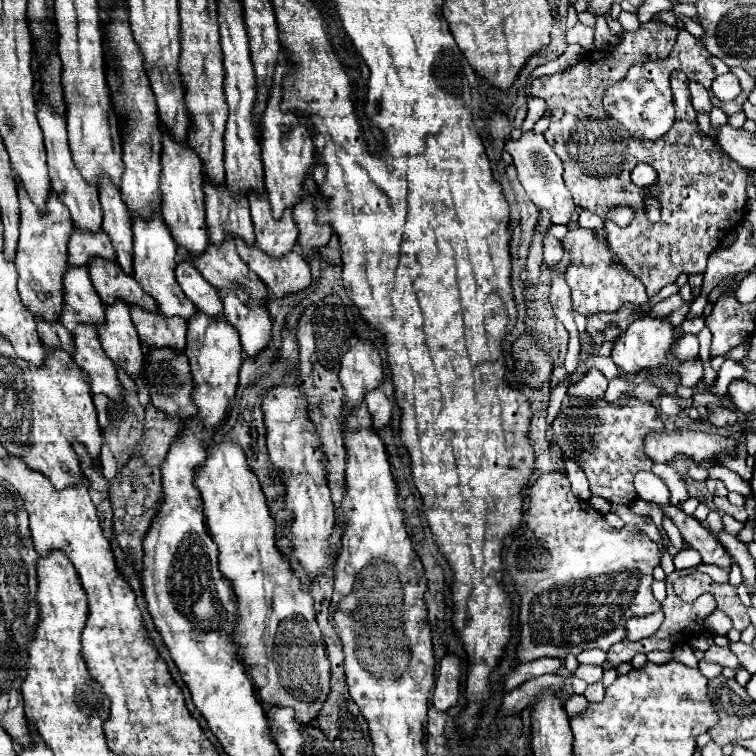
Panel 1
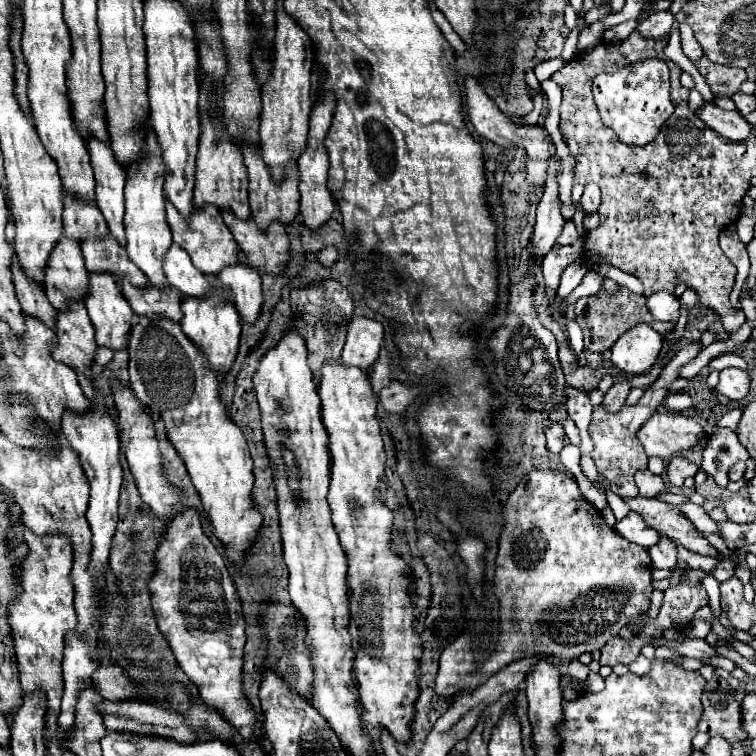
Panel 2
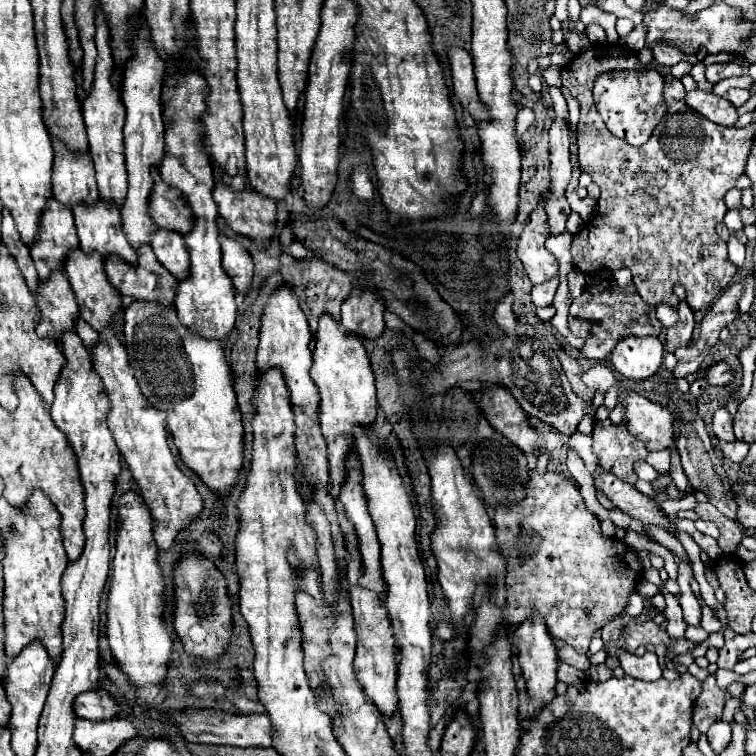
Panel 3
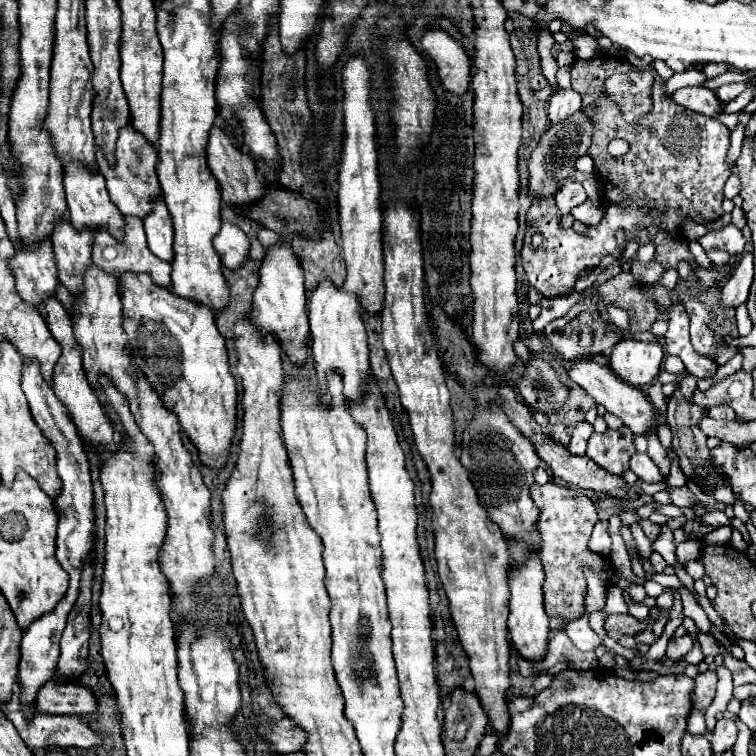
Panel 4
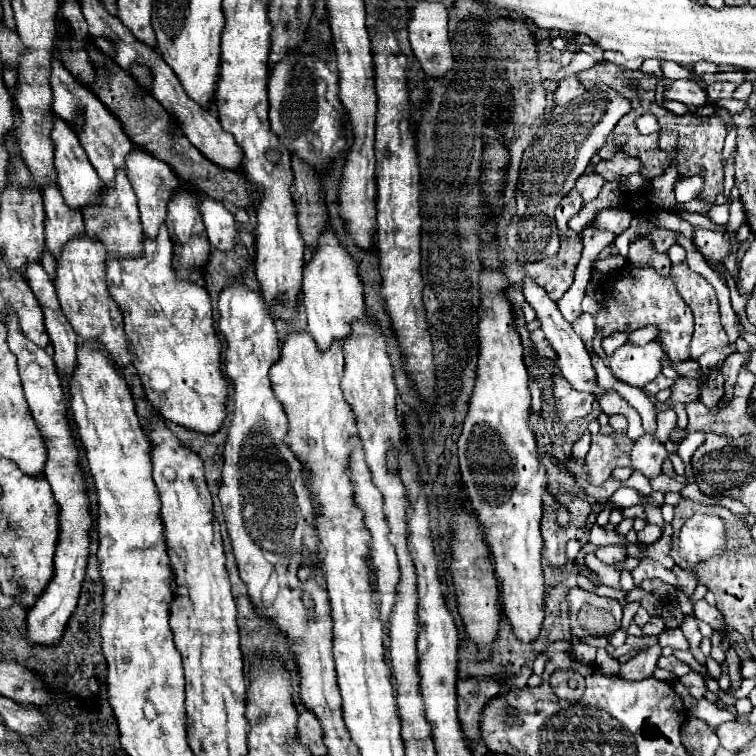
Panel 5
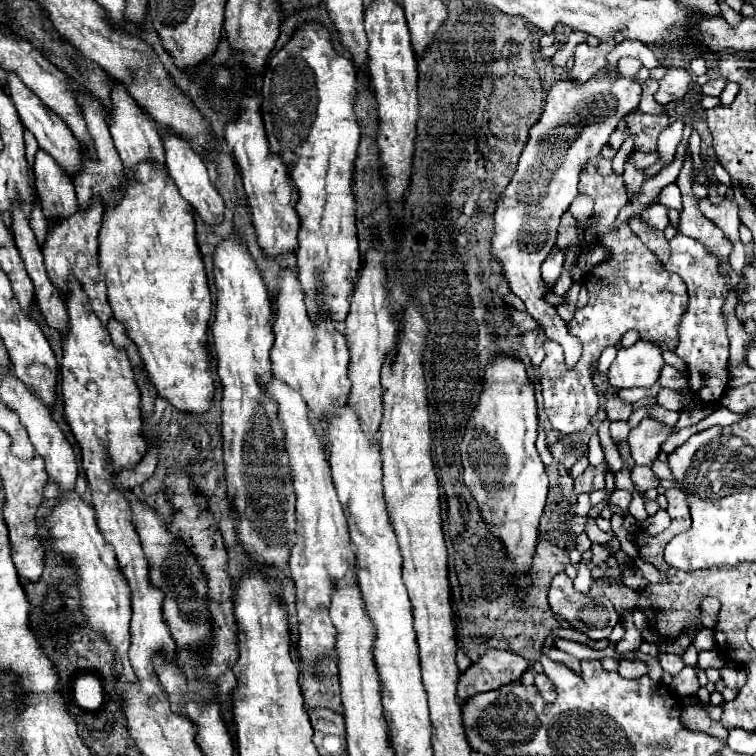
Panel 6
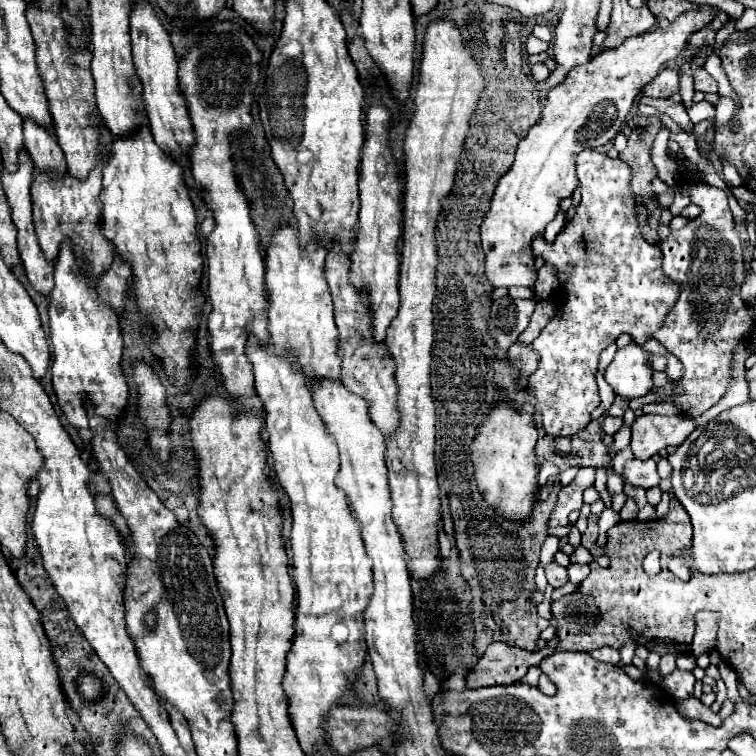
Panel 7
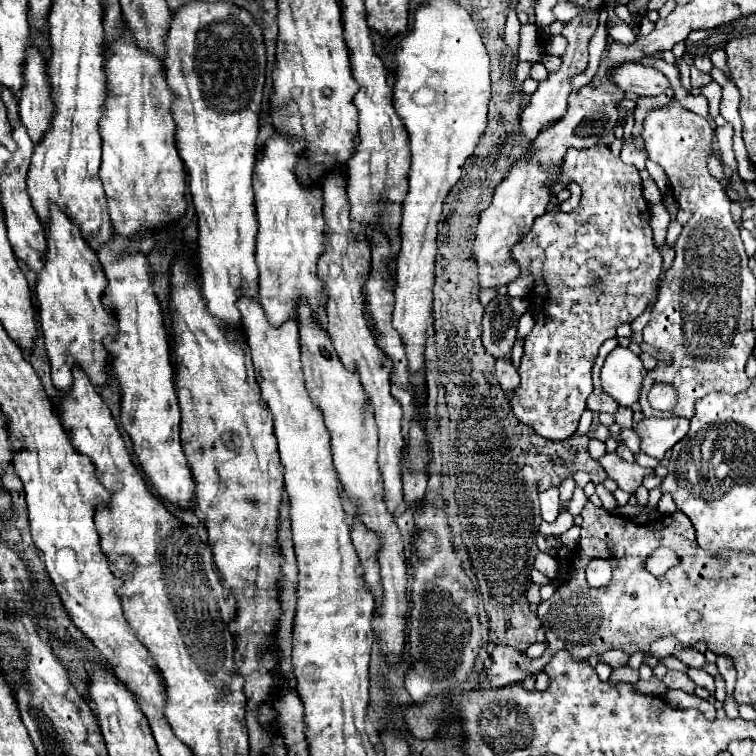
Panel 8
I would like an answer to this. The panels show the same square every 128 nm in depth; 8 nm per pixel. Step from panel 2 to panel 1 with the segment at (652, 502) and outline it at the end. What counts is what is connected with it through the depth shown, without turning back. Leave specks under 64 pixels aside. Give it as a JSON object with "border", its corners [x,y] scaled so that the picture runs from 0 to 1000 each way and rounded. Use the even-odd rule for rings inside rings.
{"border":[[[889,667],[886,669],[870,669],[870,672],[878,677],[881,685],[886,685],[897,696],[897,701],[902,706],[902,714],[913,725],[918,725],[918,728],[926,730],[931,746],[947,746],[952,751],[966,754],[968,738],[955,725],[955,720],[942,709],[942,704],[937,704],[918,683],[905,680],[899,672],[894,672]]]}

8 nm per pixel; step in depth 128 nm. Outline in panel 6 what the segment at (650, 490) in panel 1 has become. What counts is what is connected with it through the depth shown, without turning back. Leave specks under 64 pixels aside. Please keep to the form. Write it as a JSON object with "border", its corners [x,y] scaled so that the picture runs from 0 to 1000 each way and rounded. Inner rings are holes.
{"border":[[[852,553],[841,566],[836,566],[831,587],[839,611],[847,616],[860,616],[868,608],[873,590],[889,577],[892,566],[894,563],[884,563],[865,553]]]}

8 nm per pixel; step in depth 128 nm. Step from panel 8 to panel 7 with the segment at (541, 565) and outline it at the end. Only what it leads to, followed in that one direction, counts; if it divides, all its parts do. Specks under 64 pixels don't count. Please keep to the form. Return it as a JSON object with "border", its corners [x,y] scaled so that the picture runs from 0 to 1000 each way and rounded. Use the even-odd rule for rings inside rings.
{"border":[[[728,743],[720,749],[720,757],[722,757],[722,765],[725,765],[725,772],[730,772],[733,778],[741,778],[751,770],[751,759],[749,759],[749,751],[735,746],[735,743]]]}

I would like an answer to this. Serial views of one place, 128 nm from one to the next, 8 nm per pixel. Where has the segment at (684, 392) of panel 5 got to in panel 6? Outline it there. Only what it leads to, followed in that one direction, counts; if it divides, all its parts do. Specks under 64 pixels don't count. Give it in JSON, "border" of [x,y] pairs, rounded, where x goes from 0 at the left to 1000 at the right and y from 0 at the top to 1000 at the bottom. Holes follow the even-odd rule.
{"border":[[[878,484],[876,492],[873,492],[873,503],[870,503],[876,511],[886,513],[886,516],[910,516],[910,503],[907,503],[907,495],[899,495],[894,487],[889,484]]]}

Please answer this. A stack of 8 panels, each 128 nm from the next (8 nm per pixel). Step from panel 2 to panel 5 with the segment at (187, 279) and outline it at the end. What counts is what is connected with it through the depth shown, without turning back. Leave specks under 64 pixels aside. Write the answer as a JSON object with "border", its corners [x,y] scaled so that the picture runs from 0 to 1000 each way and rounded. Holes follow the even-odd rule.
{"border":[[[177,193],[177,198],[169,201],[169,206],[167,206],[167,230],[169,230],[169,238],[175,241],[175,249],[177,249],[180,262],[183,262],[183,275],[185,275],[185,286],[188,286],[190,310],[204,315],[209,310],[212,296],[220,291],[222,267],[228,265],[228,259],[233,257],[233,251],[238,246],[235,233],[220,214],[209,212],[206,206],[188,198],[185,193]]]}

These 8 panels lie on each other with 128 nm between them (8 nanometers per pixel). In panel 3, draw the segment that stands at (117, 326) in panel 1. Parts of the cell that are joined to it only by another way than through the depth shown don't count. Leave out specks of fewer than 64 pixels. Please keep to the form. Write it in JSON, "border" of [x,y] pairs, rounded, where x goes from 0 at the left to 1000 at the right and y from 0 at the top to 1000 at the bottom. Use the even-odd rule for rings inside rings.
{"border":[[[106,328],[95,331],[87,344],[85,344],[85,357],[90,362],[93,378],[98,384],[103,407],[106,407],[106,418],[124,434],[124,437],[135,437],[143,426],[151,426],[151,415],[159,407],[159,392],[151,389],[151,381],[146,378],[138,357],[135,357],[135,339],[122,333],[122,336],[111,336]]]}

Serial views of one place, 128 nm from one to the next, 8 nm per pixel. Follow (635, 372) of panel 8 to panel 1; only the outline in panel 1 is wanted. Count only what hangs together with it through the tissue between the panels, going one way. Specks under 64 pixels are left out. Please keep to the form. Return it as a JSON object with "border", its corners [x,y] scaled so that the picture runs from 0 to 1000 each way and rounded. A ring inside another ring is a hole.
{"border":[[[847,421],[812,452],[810,476],[825,492],[847,492],[870,487],[881,479],[881,466],[889,458],[892,434],[878,423]]]}

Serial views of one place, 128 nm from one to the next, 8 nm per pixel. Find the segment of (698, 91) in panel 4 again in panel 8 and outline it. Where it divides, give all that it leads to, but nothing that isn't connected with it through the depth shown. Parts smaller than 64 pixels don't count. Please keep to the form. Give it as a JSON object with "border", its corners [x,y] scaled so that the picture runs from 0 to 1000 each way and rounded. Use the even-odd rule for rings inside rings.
{"border":[[[825,82],[825,87],[810,87],[804,93],[804,103],[815,108],[815,114],[825,122],[839,122],[844,127],[870,127],[886,111],[881,101],[860,87],[849,87],[844,82]]]}

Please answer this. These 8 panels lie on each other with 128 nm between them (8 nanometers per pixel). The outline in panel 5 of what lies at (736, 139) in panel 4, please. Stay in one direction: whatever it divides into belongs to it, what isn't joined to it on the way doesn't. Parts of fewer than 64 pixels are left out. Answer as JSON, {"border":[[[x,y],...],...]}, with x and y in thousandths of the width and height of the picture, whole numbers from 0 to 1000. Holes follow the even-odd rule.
{"border":[[[971,202],[962,212],[960,217],[956,220],[958,225],[958,250],[956,257],[960,259],[960,267],[966,267],[968,265],[968,259],[966,259],[966,251],[968,251],[968,246],[971,246]]]}

